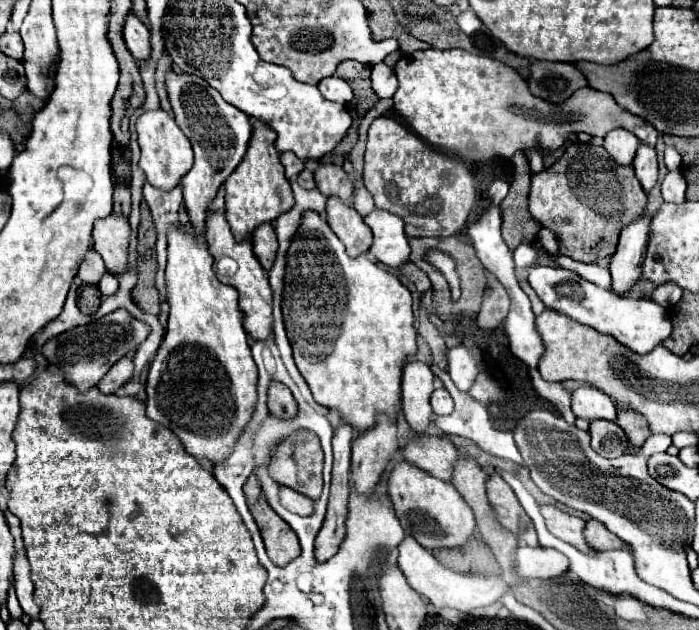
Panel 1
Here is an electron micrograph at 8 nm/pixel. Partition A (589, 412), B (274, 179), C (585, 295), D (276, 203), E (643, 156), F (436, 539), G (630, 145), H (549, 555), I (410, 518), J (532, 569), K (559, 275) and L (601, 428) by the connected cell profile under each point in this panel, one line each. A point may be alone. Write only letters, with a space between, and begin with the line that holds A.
A
B D
C K
E
F I
G
H J
L

